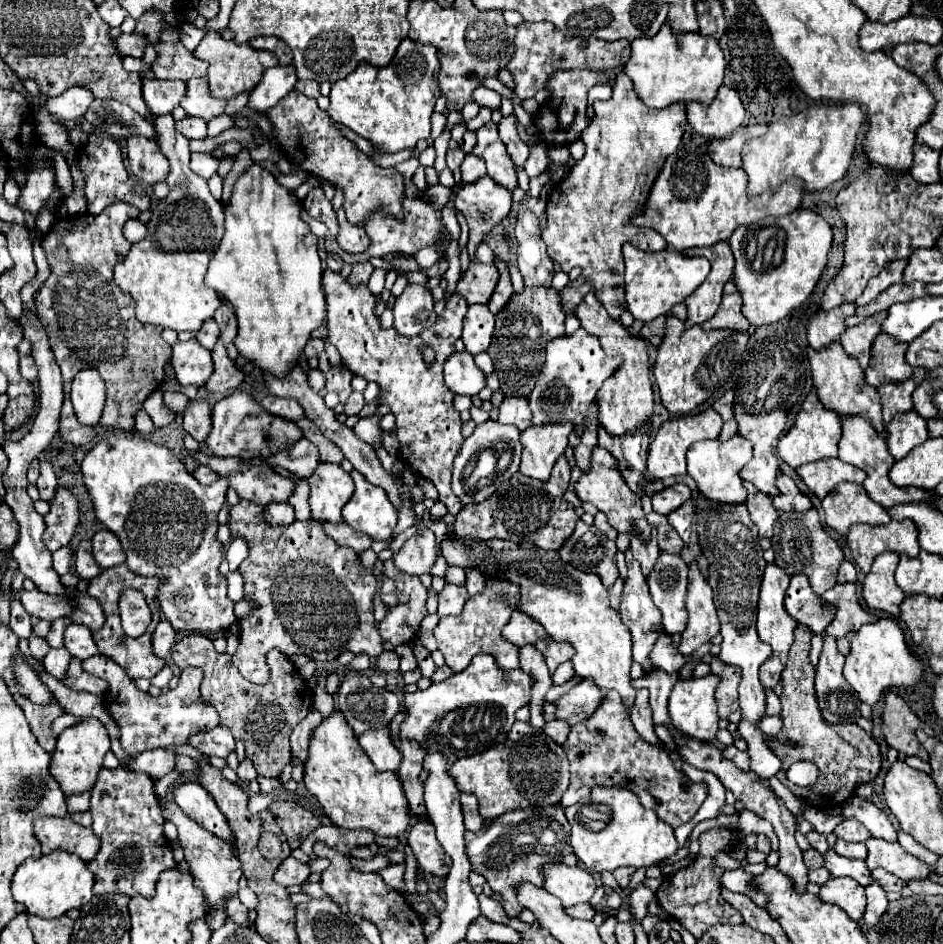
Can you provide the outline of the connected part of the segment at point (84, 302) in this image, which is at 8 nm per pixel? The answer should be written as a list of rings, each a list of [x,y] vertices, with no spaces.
[[[117,201],[95,217],[87,213],[75,215],[75,219],[59,219],[59,225],[53,225],[43,237],[43,247],[49,253],[47,257],[53,271],[35,293],[35,307],[47,327],[51,349],[63,373],[65,401],[61,407],[59,435],[73,445],[87,445],[97,437],[95,427],[81,425],[75,419],[69,401],[71,381],[83,365],[97,369],[107,385],[107,403],[97,425],[107,431],[133,431],[135,413],[143,409],[145,399],[161,387],[165,367],[171,363],[171,345],[161,337],[163,327],[139,323],[135,319],[135,301],[113,281],[113,267],[129,251],[121,231],[123,223],[137,215],[137,207]]]

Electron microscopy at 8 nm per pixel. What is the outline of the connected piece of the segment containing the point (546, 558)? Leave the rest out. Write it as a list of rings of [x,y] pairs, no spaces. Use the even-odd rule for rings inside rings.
[[[443,539],[441,543],[441,553],[447,559],[447,563],[459,565],[459,567],[481,567],[483,573],[495,573],[495,569],[499,569],[499,565],[507,565],[505,575],[511,577],[513,581],[519,581],[521,585],[521,601],[519,601],[519,609],[525,611],[527,615],[531,615],[533,619],[537,619],[547,633],[555,639],[555,641],[569,641],[575,647],[575,657],[571,659],[575,673],[579,677],[589,677],[597,683],[597,687],[601,689],[617,689],[623,697],[623,707],[627,713],[631,713],[633,703],[635,703],[635,687],[631,685],[631,633],[627,631],[627,627],[623,627],[619,613],[609,605],[609,593],[607,587],[601,583],[599,575],[593,573],[581,573],[579,569],[563,563],[555,551],[545,551],[545,549],[517,549],[517,551],[491,551],[487,549],[485,541],[467,541],[467,543],[459,543],[459,539]]]

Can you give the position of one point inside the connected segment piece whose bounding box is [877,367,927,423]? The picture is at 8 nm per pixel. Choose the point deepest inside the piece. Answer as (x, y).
(895, 397)

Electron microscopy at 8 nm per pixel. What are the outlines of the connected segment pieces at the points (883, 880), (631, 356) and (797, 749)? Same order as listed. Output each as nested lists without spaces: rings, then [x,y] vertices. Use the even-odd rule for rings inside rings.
[[[875,869],[873,877],[887,889],[887,891],[903,891],[903,887],[907,887],[907,883],[903,883],[897,875],[891,875],[889,871],[883,869]]]
[[[587,293],[583,303],[575,311],[581,327],[591,335],[599,337],[601,347],[605,353],[619,353],[623,357],[623,365],[619,371],[603,383],[597,401],[599,401],[599,421],[607,429],[609,435],[621,437],[625,433],[637,431],[639,427],[647,425],[653,415],[653,383],[651,383],[651,363],[649,363],[649,347],[643,339],[629,335],[629,331],[615,319],[611,319],[605,307],[595,299],[593,293]]]
[[[797,625],[795,629],[795,641],[789,651],[789,661],[781,673],[783,681],[783,693],[781,693],[781,717],[783,717],[783,729],[777,739],[771,739],[769,745],[773,751],[781,757],[783,767],[777,773],[777,779],[793,791],[797,797],[809,799],[815,807],[837,807],[845,803],[857,789],[857,785],[873,781],[881,769],[881,753],[877,741],[865,733],[859,725],[851,723],[851,727],[839,727],[831,725],[821,717],[821,711],[817,707],[815,691],[813,691],[813,677],[815,669],[809,659],[811,649],[811,629],[805,625]],[[795,761],[813,761],[819,767],[819,779],[811,787],[799,787],[787,779],[787,769]]]

